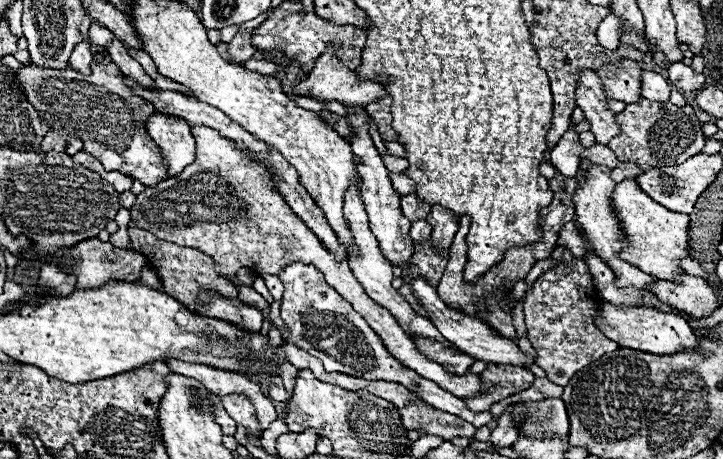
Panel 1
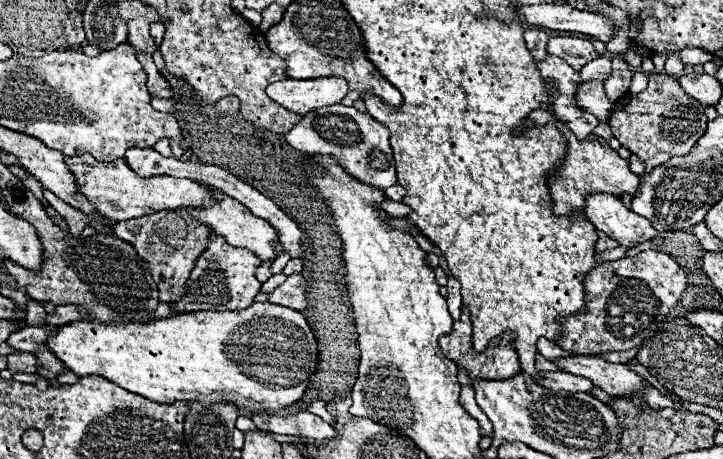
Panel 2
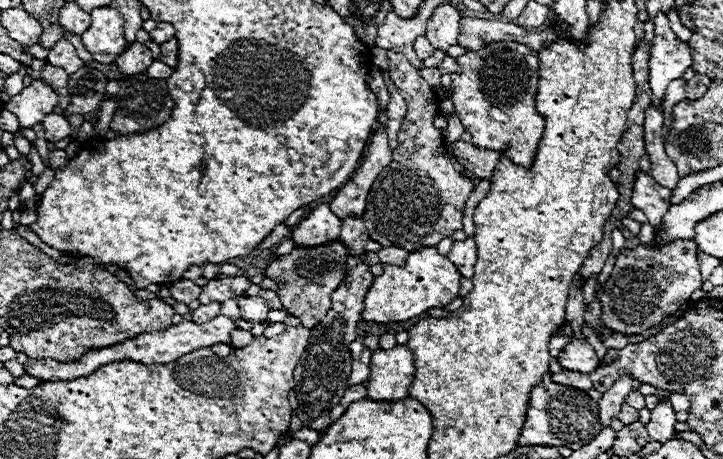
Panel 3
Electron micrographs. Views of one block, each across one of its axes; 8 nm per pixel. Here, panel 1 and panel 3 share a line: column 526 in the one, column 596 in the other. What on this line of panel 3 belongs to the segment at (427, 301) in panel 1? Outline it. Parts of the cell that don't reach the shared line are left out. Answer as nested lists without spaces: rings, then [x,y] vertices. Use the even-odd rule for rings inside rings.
[[[574,338],[562,348],[562,352],[558,354],[558,362],[562,368],[572,368],[574,372],[588,372],[588,374],[600,366],[600,360],[594,354],[592,346],[578,338]]]

